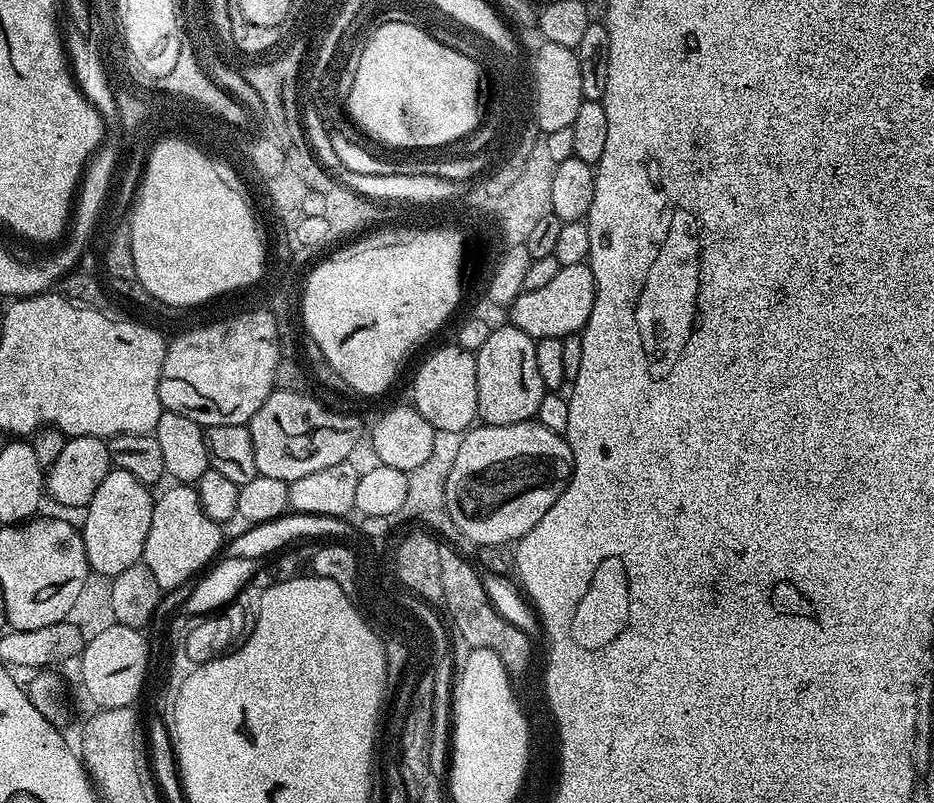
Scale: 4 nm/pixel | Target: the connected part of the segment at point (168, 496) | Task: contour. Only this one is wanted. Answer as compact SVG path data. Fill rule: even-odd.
M179 482L155 497L150 518L150 534L146 534L143 564L154 573L162 590L180 588L192 575L203 573L217 559L216 551L225 543L225 529L205 514L195 487Z

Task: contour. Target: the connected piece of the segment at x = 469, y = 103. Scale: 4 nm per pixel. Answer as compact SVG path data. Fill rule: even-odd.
M416 22L411 28L380 28L375 38L364 40L361 61L346 101L346 109L356 119L357 126L392 148L440 148L463 136L471 137L482 120L481 67L459 47L451 48L421 28Z

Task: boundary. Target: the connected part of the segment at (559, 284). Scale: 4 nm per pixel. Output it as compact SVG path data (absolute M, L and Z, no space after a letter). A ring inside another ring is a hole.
M587 262L578 266L557 267L554 278L546 286L529 288L510 306L510 322L518 330L525 332L531 340L542 338L563 338L579 333L594 310L594 274Z

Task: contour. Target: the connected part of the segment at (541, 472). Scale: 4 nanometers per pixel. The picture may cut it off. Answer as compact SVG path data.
M535 422L494 426L484 424L473 426L462 435L462 446L454 457L454 467L450 478L446 478L444 508L455 516L460 527L474 537L478 545L511 545L519 542L524 535L542 519L542 514L558 502L562 490L566 490L568 479L572 476L572 451L564 436L546 430L546 426Z

